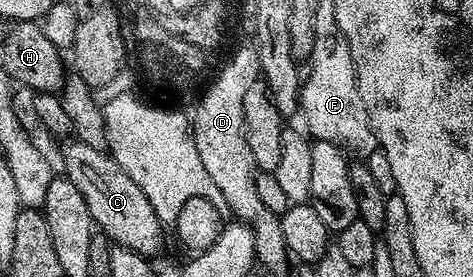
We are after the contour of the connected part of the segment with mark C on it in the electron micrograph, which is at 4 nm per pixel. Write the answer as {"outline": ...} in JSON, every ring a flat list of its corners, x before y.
{"outline":[[78,140,68,141,64,146,67,147,63,150,62,173,84,194,94,225,114,245,129,248,148,260,154,259,154,254,163,250,165,224,153,212,153,204,149,204,145,192,133,184,133,176,127,176,107,150,89,148,89,144]]}

